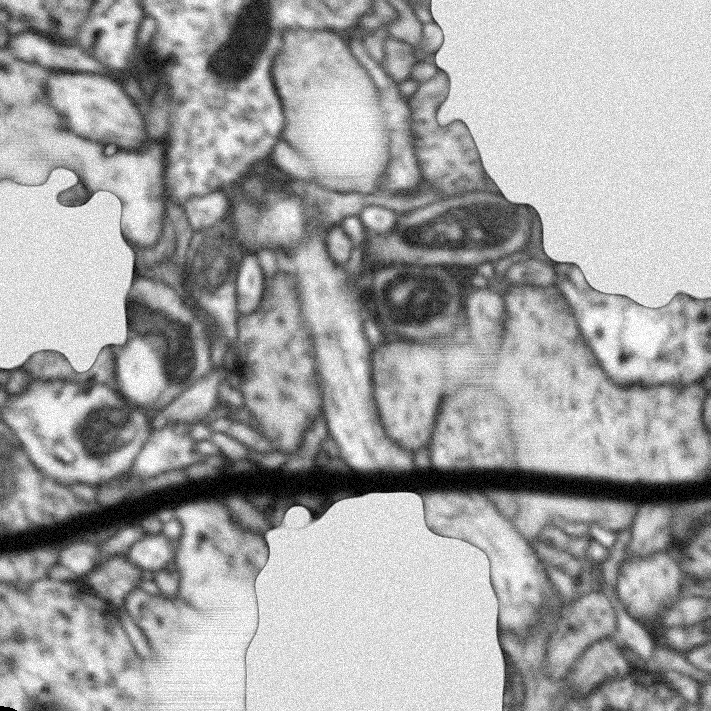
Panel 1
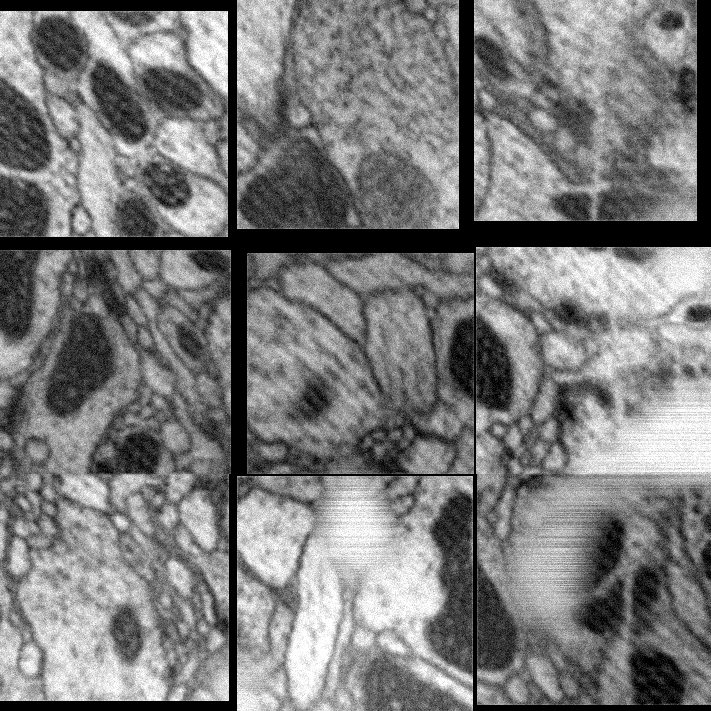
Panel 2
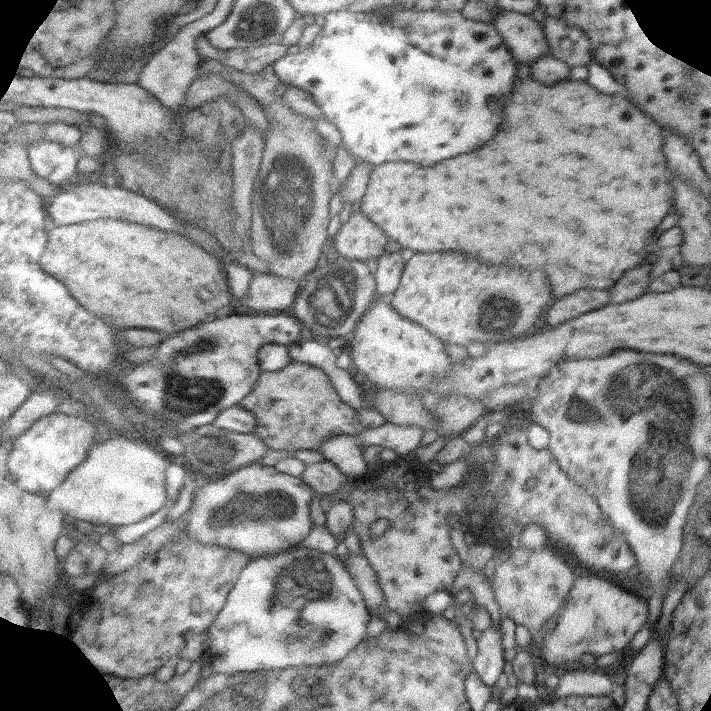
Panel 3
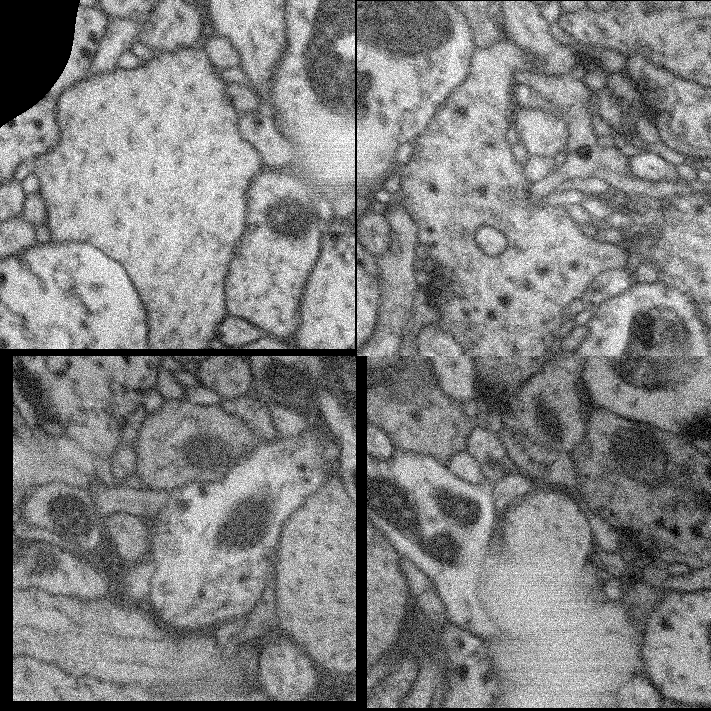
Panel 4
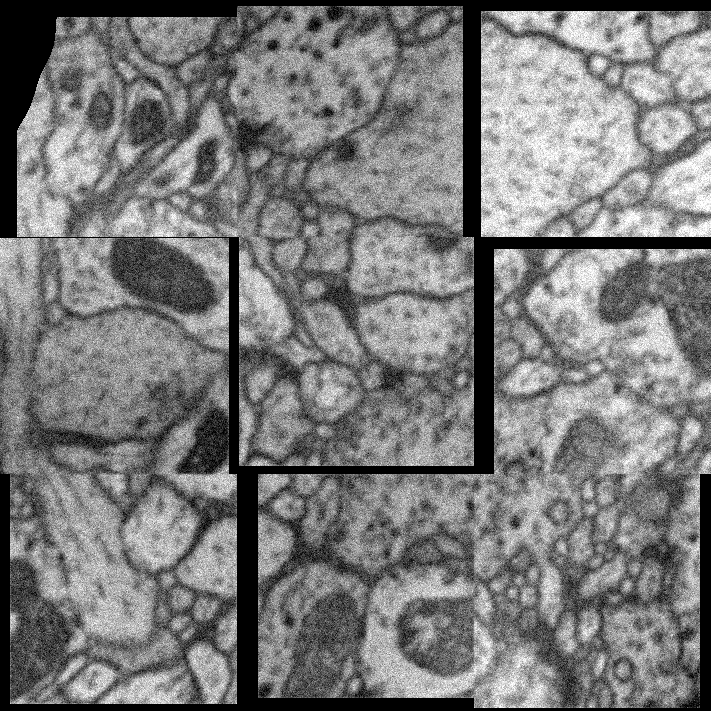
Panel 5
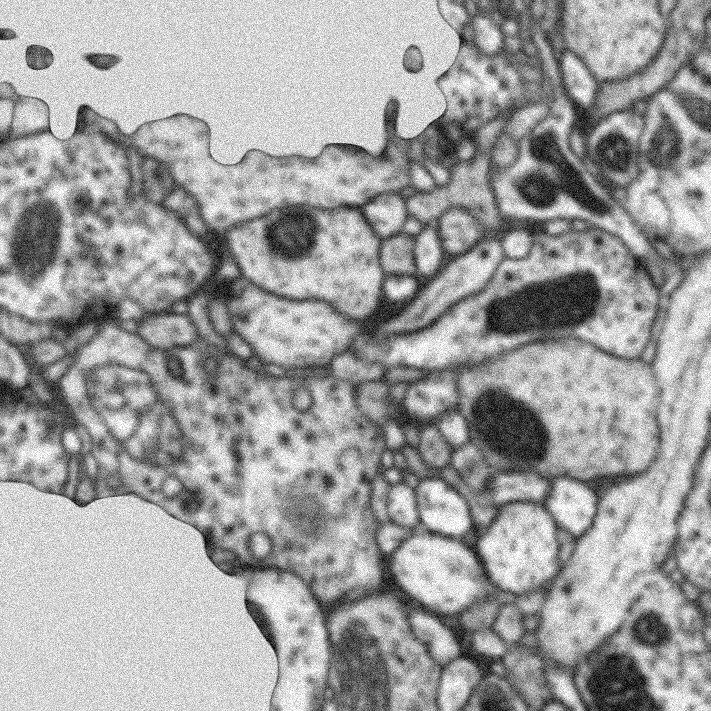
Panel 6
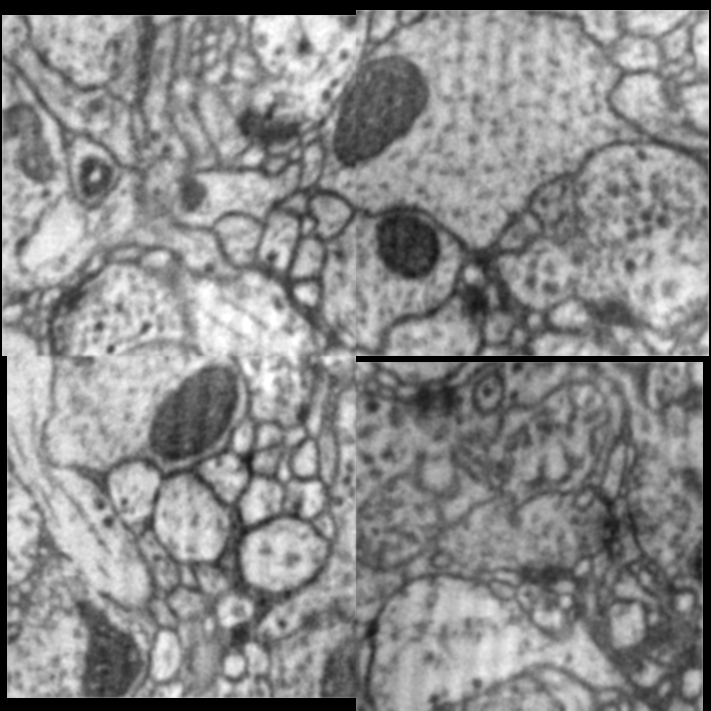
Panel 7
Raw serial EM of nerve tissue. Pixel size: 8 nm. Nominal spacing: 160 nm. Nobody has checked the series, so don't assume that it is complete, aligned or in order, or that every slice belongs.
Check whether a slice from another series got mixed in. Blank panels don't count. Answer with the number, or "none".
2

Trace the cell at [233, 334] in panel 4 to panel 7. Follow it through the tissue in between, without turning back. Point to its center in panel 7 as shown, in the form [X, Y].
[332, 214]

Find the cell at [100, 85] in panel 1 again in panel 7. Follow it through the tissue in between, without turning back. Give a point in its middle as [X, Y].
[192, 524]

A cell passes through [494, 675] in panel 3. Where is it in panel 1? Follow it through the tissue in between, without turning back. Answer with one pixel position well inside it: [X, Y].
[152, 551]

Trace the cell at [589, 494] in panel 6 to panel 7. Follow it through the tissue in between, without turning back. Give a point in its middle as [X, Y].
[133, 486]

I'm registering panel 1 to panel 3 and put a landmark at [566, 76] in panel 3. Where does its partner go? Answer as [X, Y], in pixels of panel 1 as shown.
[705, 453]

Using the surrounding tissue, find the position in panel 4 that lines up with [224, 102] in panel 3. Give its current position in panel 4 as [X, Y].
[150, 534]

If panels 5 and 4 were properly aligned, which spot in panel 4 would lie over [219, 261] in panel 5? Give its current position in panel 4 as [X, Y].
[249, 450]

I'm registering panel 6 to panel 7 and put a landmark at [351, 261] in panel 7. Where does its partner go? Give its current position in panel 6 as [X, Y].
[355, 248]

